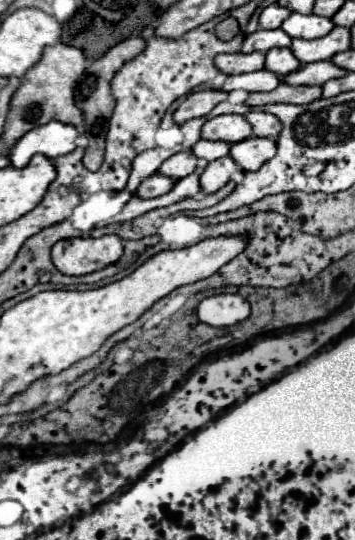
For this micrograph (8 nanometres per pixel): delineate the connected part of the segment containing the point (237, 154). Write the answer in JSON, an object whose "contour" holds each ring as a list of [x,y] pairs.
{"contour":[[[249,137],[231,145],[231,159],[243,171],[257,171],[265,161],[269,161],[277,153],[277,145],[273,139]]]}

